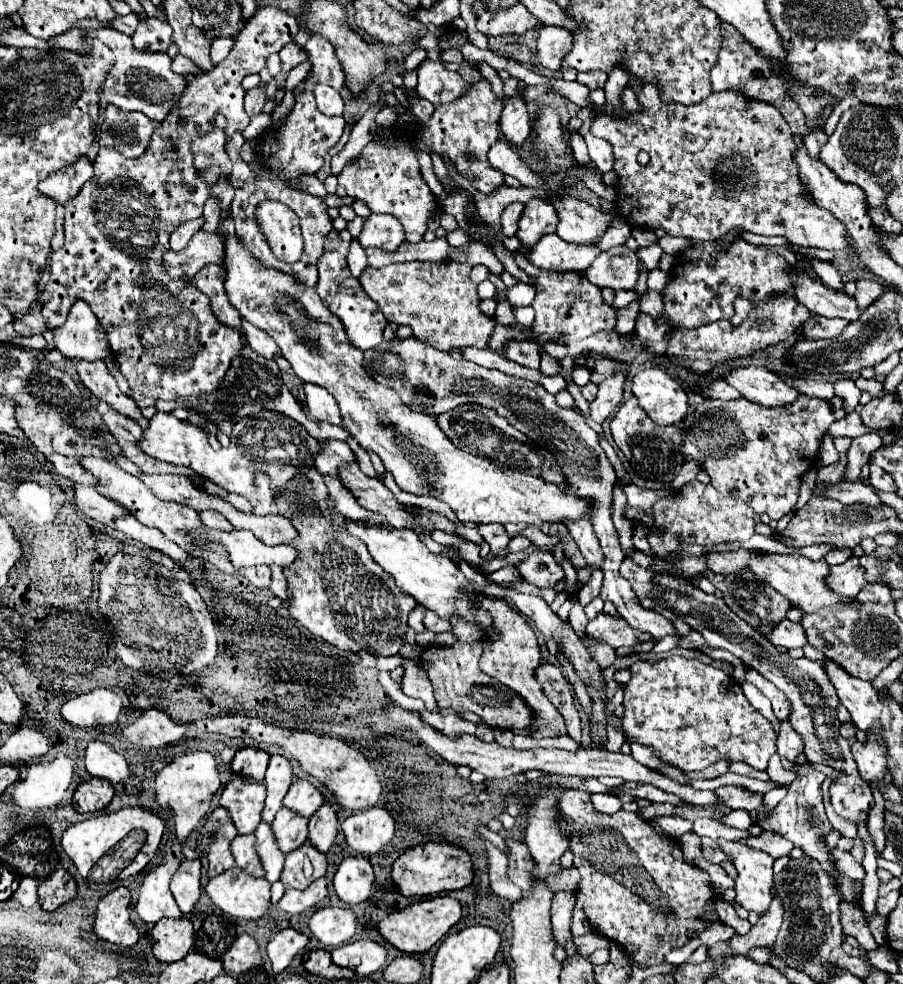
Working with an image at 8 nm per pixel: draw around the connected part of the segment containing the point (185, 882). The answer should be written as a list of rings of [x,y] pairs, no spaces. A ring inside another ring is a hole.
[[[184,859],[172,877],[170,891],[182,913],[190,913],[200,897],[200,861]]]

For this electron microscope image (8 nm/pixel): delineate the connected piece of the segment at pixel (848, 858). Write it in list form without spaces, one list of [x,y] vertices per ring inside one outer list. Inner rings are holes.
[[[834,847],[832,853],[834,853],[834,857],[838,861],[838,869],[842,873],[846,873],[852,879],[864,879],[864,867],[860,863],[856,863],[848,851],[840,851],[838,847]]]

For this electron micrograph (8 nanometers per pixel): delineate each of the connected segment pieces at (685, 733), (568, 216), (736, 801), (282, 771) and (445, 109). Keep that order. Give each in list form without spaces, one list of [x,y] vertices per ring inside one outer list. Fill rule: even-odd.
[[[668,655],[660,661],[636,661],[628,669],[632,677],[624,685],[622,729],[630,741],[650,747],[664,763],[682,771],[698,771],[720,759],[742,761],[754,769],[766,771],[768,759],[776,753],[776,733],[772,723],[746,701],[742,687],[734,677],[712,665],[704,665],[698,659],[680,655]]]
[[[560,195],[556,199],[550,199],[558,213],[558,229],[556,235],[564,241],[570,243],[592,243],[596,241],[612,223],[612,217],[590,203],[570,197],[570,195]]]
[[[720,787],[716,789],[718,797],[722,797],[722,805],[726,805],[728,809],[746,809],[746,811],[764,811],[762,807],[762,795],[750,793],[748,789],[742,787]]]
[[[280,755],[270,757],[268,769],[266,769],[266,779],[264,779],[268,797],[266,797],[266,803],[264,803],[264,809],[262,809],[262,819],[266,823],[270,823],[274,819],[274,815],[278,813],[278,809],[282,807],[282,799],[284,799],[290,783],[292,783],[290,761],[280,757]],[[266,781],[268,781],[268,785],[266,785]]]
[[[490,81],[474,83],[466,97],[456,99],[450,105],[436,105],[432,119],[420,127],[420,139],[424,139],[426,151],[432,149],[438,155],[448,155],[458,173],[468,177],[476,189],[482,193],[492,193],[496,187],[504,185],[504,173],[496,171],[488,163],[488,149],[498,139],[498,119],[504,107],[504,99],[498,99],[492,91]]]

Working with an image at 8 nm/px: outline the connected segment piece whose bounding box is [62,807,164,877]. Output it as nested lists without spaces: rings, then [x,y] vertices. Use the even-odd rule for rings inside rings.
[[[124,807],[116,813],[90,817],[76,825],[70,825],[62,833],[62,849],[66,851],[66,855],[78,869],[78,873],[82,877],[86,877],[86,873],[90,871],[90,865],[94,865],[94,861],[98,861],[98,857],[102,857],[102,853],[106,853],[110,847],[114,847],[114,841],[118,841],[118,837],[126,837],[126,833],[130,833],[130,829],[146,829],[146,833],[150,833],[150,837],[146,837],[146,845],[142,845],[142,869],[144,869],[160,845],[160,839],[164,833],[164,821],[142,807]]]

